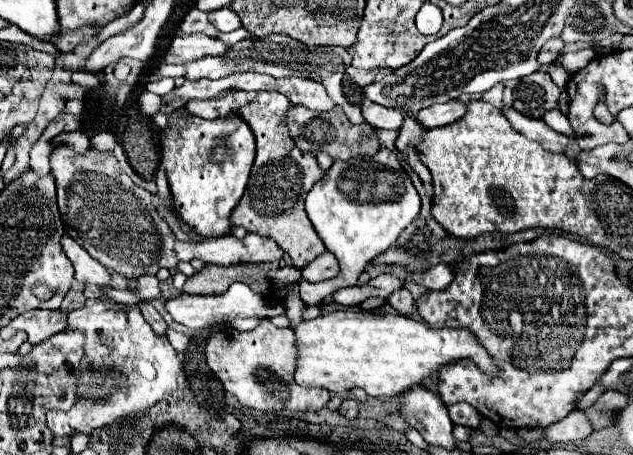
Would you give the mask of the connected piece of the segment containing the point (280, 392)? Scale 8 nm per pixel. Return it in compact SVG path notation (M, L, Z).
M262 319L256 329L240 333L234 329L212 331L206 343L206 361L214 375L222 381L242 407L276 413L280 409L290 411L318 411L326 407L330 393L326 389L306 389L294 381L296 371L296 345L294 331L280 329L272 321Z

